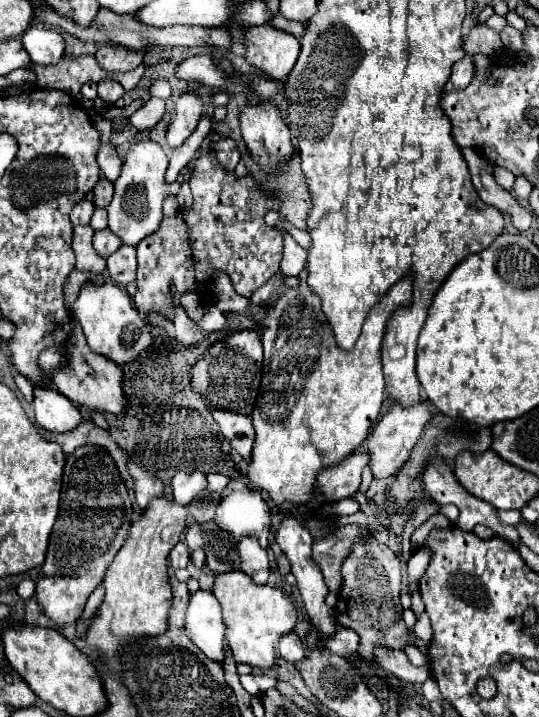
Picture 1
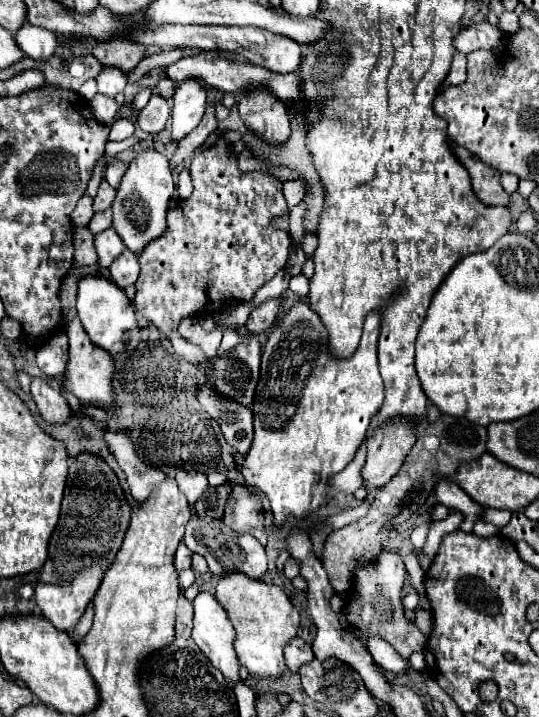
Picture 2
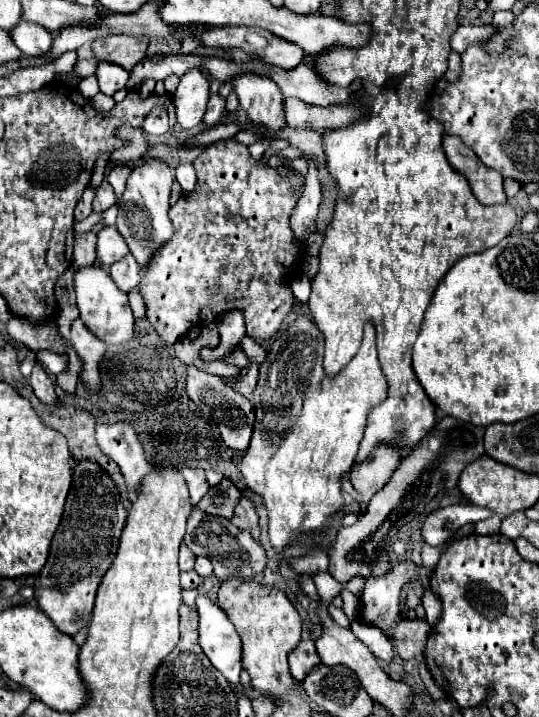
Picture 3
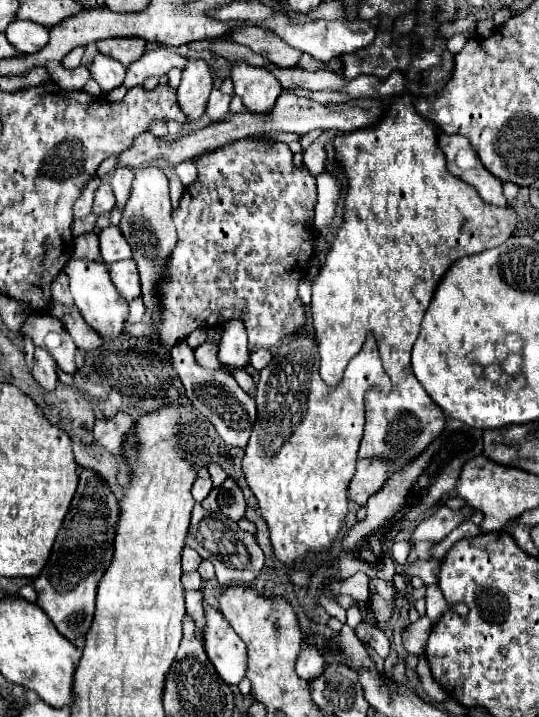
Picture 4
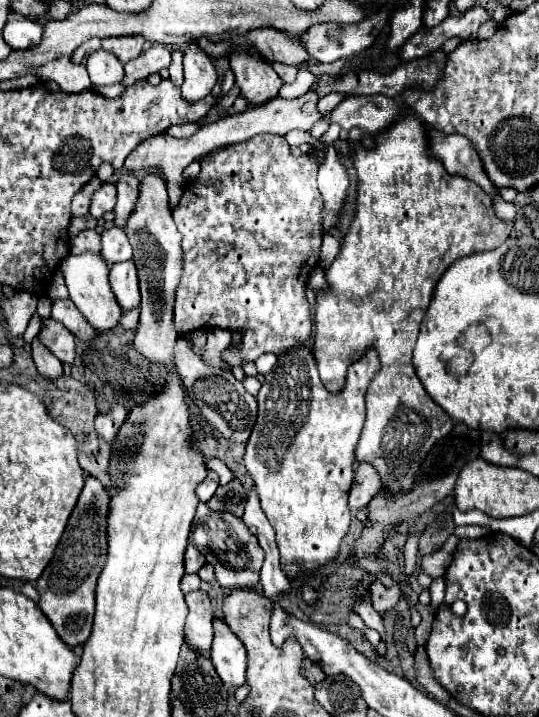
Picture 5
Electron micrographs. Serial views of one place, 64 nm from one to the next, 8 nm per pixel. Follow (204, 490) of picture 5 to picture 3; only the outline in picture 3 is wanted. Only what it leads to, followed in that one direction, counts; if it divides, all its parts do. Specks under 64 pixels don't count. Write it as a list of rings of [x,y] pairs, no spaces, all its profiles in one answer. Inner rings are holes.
[[[188,468],[188,470],[184,470],[184,476],[186,476],[186,482],[188,482],[192,504],[196,506],[202,500],[202,496],[210,490],[206,474],[204,474],[204,470],[192,470],[192,468]]]

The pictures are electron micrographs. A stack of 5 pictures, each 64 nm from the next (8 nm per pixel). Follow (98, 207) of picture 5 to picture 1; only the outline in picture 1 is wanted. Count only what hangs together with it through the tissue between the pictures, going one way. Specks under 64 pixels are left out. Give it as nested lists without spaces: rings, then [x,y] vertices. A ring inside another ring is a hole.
[[[100,178],[98,184],[94,186],[94,204],[96,204],[98,208],[106,208],[106,206],[110,204],[112,196],[114,196],[114,186],[112,186],[108,180]]]

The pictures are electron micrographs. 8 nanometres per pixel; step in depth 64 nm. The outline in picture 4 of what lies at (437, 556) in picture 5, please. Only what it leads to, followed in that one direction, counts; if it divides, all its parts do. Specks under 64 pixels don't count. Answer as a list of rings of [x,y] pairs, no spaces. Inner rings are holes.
[[[414,560],[410,564],[410,568],[406,570],[406,578],[412,578],[412,576],[420,576],[426,586],[436,583],[438,580],[438,572],[440,572],[440,560]]]

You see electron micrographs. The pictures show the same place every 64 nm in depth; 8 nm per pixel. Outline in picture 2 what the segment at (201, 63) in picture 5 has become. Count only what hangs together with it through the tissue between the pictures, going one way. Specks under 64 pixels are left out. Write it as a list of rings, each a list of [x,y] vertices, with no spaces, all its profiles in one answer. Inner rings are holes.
[[[198,78],[182,80],[174,92],[174,112],[172,112],[172,138],[180,140],[192,132],[208,106],[206,86]]]

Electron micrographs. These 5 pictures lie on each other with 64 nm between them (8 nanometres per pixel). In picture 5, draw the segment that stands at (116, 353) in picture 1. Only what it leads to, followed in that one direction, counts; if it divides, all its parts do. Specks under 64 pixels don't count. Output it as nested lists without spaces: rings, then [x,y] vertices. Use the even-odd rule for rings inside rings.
[[[84,252],[84,254],[70,254],[62,264],[60,270],[66,280],[66,288],[70,292],[70,300],[74,306],[84,314],[84,318],[100,332],[110,332],[114,326],[118,326],[118,320],[122,316],[120,306],[116,304],[116,298],[112,294],[112,288],[108,284],[108,264],[100,254]]]

